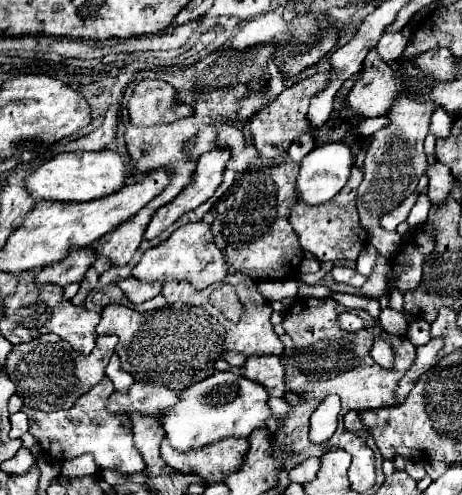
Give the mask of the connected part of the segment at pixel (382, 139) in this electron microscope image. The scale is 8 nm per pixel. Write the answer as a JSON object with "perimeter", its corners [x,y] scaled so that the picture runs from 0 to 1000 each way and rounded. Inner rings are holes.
{"perimeter":[[[868,182],[864,202],[833,230],[842,251],[803,275],[803,295],[790,315],[790,356],[773,392],[773,420],[781,453],[799,469],[799,489],[820,505],[825,517],[851,521],[868,497],[868,477],[859,469],[838,469],[820,457],[820,440],[851,420],[859,420],[903,376],[907,360],[924,339],[924,315],[916,307],[916,283],[929,271],[929,238],[950,210],[903,206]]]}

